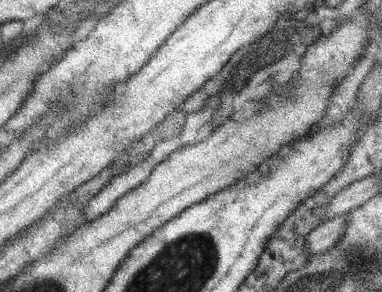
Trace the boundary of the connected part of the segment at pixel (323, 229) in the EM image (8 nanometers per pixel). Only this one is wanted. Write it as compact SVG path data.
M339 214L309 230L304 239L306 253L312 256L329 252L340 238L344 227L345 214Z

